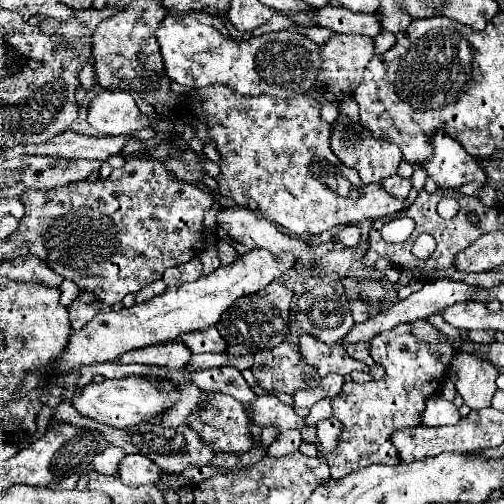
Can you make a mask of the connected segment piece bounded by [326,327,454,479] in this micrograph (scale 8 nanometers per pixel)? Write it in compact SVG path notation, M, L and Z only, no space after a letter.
M396 327L376 335L370 341L370 351L372 359L384 367L386 377L370 383L344 383L342 391L332 399L334 417L344 423L336 451L326 457L334 479L342 479L348 473L364 469L372 463L398 465L398 453L390 441L390 435L398 429L418 425L426 397L440 389L446 369L454 357L454 349L450 345L418 343L410 333L396 333Z

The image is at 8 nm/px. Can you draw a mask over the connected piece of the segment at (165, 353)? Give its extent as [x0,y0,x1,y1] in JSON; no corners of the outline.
[114,341,190,369]

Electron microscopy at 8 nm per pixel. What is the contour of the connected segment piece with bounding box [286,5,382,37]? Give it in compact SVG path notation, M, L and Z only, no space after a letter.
M322 7L312 13L288 13L290 21L300 27L328 27L334 33L358 33L366 37L376 37L382 31L382 25L372 13L352 13L344 7Z

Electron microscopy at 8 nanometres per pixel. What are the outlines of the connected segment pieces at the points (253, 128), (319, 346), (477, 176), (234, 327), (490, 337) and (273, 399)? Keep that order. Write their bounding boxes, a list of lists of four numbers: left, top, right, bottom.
[[178,85,404,235],[300,335,370,377],[422,131,486,189],[216,281,294,355],[468,329,495,343],[246,393,306,433]]

